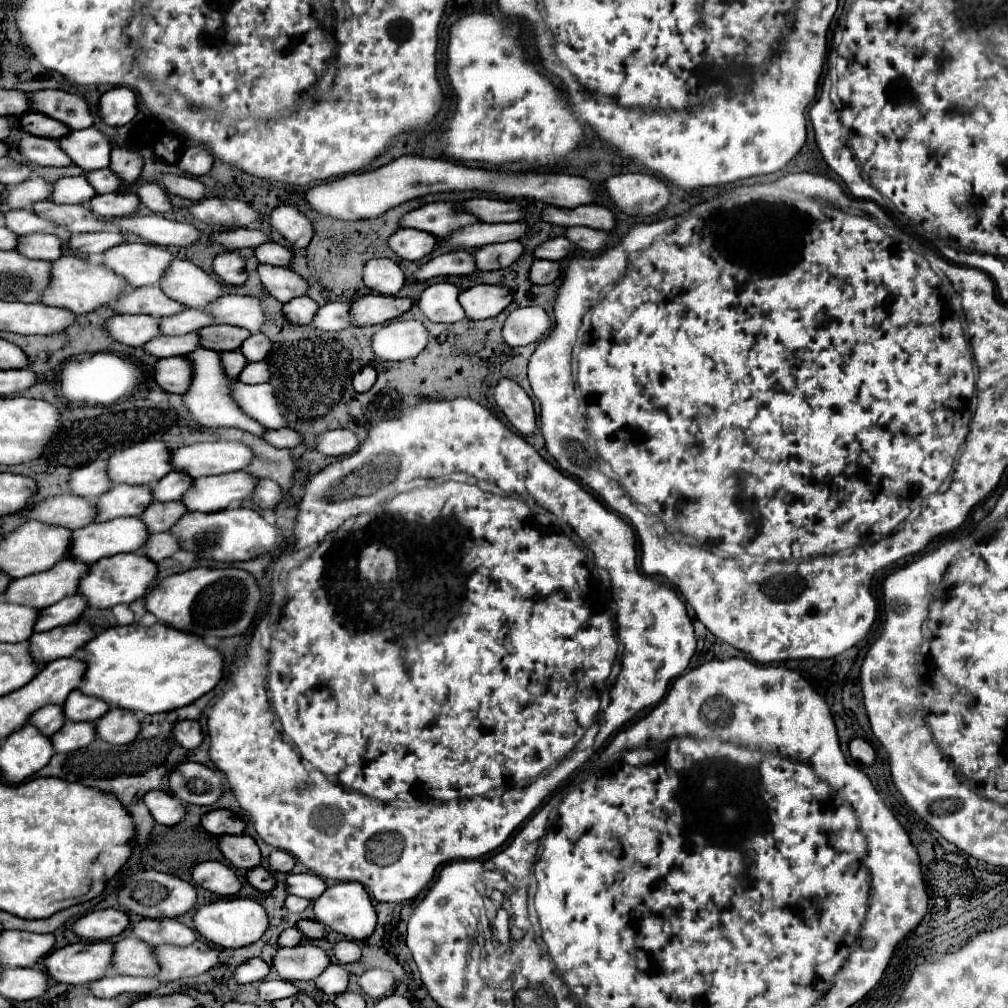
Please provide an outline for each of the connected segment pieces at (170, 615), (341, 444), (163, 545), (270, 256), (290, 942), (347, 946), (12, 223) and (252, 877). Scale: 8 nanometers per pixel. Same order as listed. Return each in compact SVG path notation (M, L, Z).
M198 567L184 573L156 579L150 587L144 607L148 613L164 625L180 631L192 631L204 637L232 637L242 633L254 619L260 599L260 587L256 579L242 569L208 569Z
M334 429L334 431L324 431L316 439L316 451L322 455L332 455L332 457L342 457L352 453L358 447L358 435L348 431L348 429Z
M160 533L160 535L150 535L138 553L146 555L154 563L158 563L158 561L170 557L176 549L178 549L176 539L172 539L172 535L168 535L168 533Z
M266 241L266 243L262 243L254 249L254 257L260 263L268 263L268 265L288 265L292 253L286 247L278 245L278 243Z
M294 927L284 929L278 937L280 947L296 947L300 941L302 941L302 935L300 935L300 931L294 931Z
M344 939L344 941L334 943L332 953L334 953L334 959L336 959L338 963L346 965L346 963L354 963L354 961L358 961L358 959L360 959L360 953L362 953L362 949L360 949L354 941Z
M22 209L22 211L6 211L2 213L2 223L16 235L30 235L36 231L50 231L52 227L56 227L52 221Z
M252 867L246 873L246 879L258 891L270 891L270 889L274 889L274 879L272 879L272 875L264 867Z

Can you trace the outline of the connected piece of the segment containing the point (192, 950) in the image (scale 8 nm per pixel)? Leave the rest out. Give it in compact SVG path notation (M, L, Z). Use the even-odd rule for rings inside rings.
M198 939L188 947L154 947L158 963L156 979L160 983L202 975L218 963L218 953L212 945Z

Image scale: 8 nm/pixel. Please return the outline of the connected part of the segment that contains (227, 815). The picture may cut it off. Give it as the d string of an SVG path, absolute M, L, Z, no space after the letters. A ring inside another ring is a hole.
M226 809L208 811L206 815L202 815L202 827L216 837L226 835L224 831L228 831L228 835L236 835L236 833L230 833L230 831L240 831L242 829L240 833L244 833L244 821L238 815L226 811Z

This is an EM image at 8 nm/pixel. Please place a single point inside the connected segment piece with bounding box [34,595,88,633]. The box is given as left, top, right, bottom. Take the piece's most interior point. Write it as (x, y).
(65, 611)

